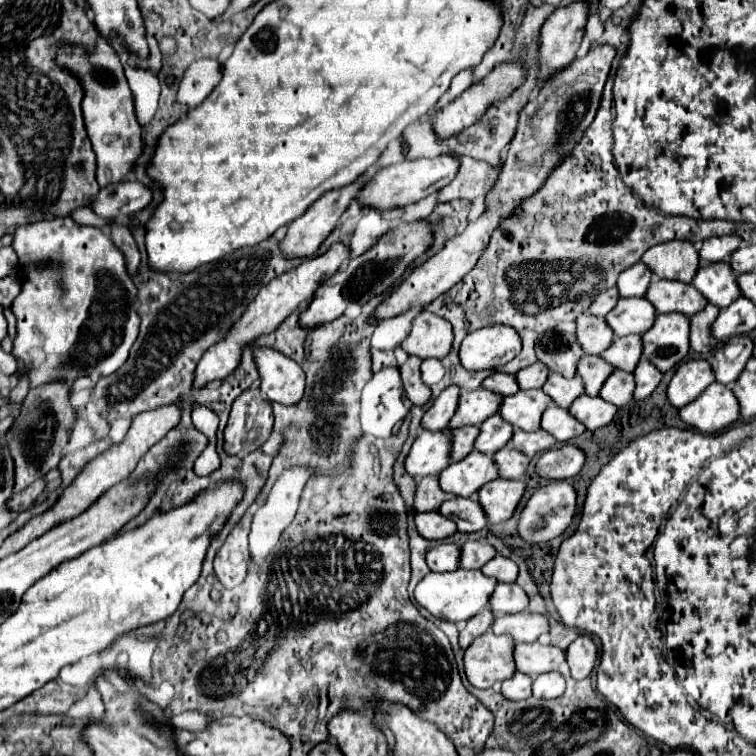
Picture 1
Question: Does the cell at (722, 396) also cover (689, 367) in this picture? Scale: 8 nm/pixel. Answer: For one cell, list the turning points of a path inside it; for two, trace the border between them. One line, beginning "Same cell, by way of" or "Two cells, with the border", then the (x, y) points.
Two cells, with the border (679, 410), (682, 407), (688, 405), (688, 403), (692, 403), (693, 400), (696, 400), (708, 388), (708, 385), (712, 385), (712, 383), (716, 381)

